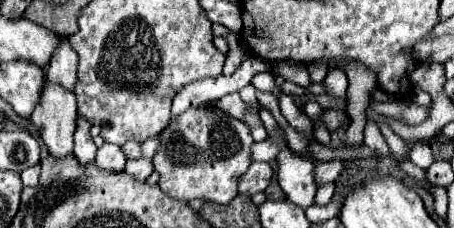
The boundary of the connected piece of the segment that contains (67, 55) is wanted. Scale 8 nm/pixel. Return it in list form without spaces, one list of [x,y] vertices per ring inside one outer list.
[[[60,36],[60,42],[58,42],[58,46],[50,58],[50,64],[48,64],[48,78],[62,84],[68,90],[74,90],[76,62],[78,62],[78,56],[72,50],[70,42],[64,36]]]

